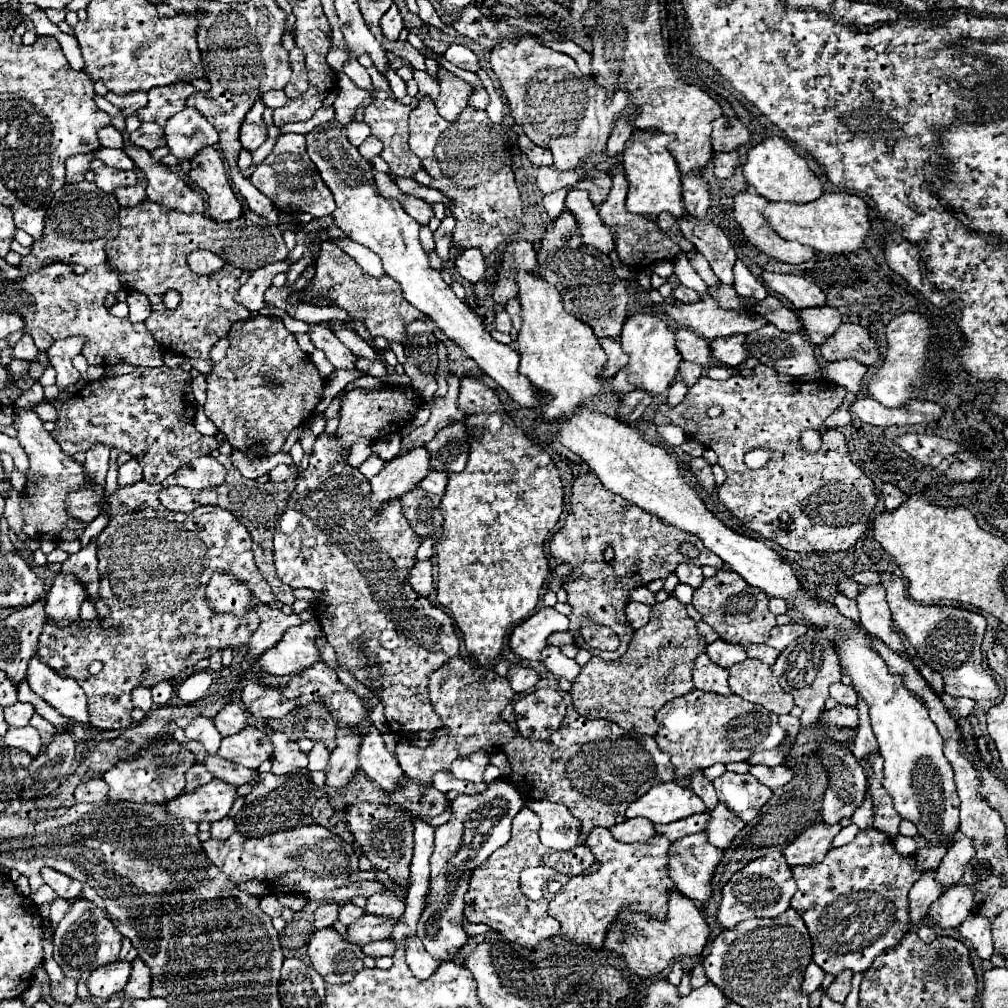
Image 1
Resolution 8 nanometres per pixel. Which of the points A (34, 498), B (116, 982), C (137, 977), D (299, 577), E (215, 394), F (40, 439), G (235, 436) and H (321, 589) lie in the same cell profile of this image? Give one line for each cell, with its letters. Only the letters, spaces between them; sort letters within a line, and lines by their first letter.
A F
B
C
D H
E G

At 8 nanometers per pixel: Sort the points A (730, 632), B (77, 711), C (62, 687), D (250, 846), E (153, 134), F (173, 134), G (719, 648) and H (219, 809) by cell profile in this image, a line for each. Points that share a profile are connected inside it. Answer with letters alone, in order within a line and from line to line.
A
B C
D
E
F
G
H

